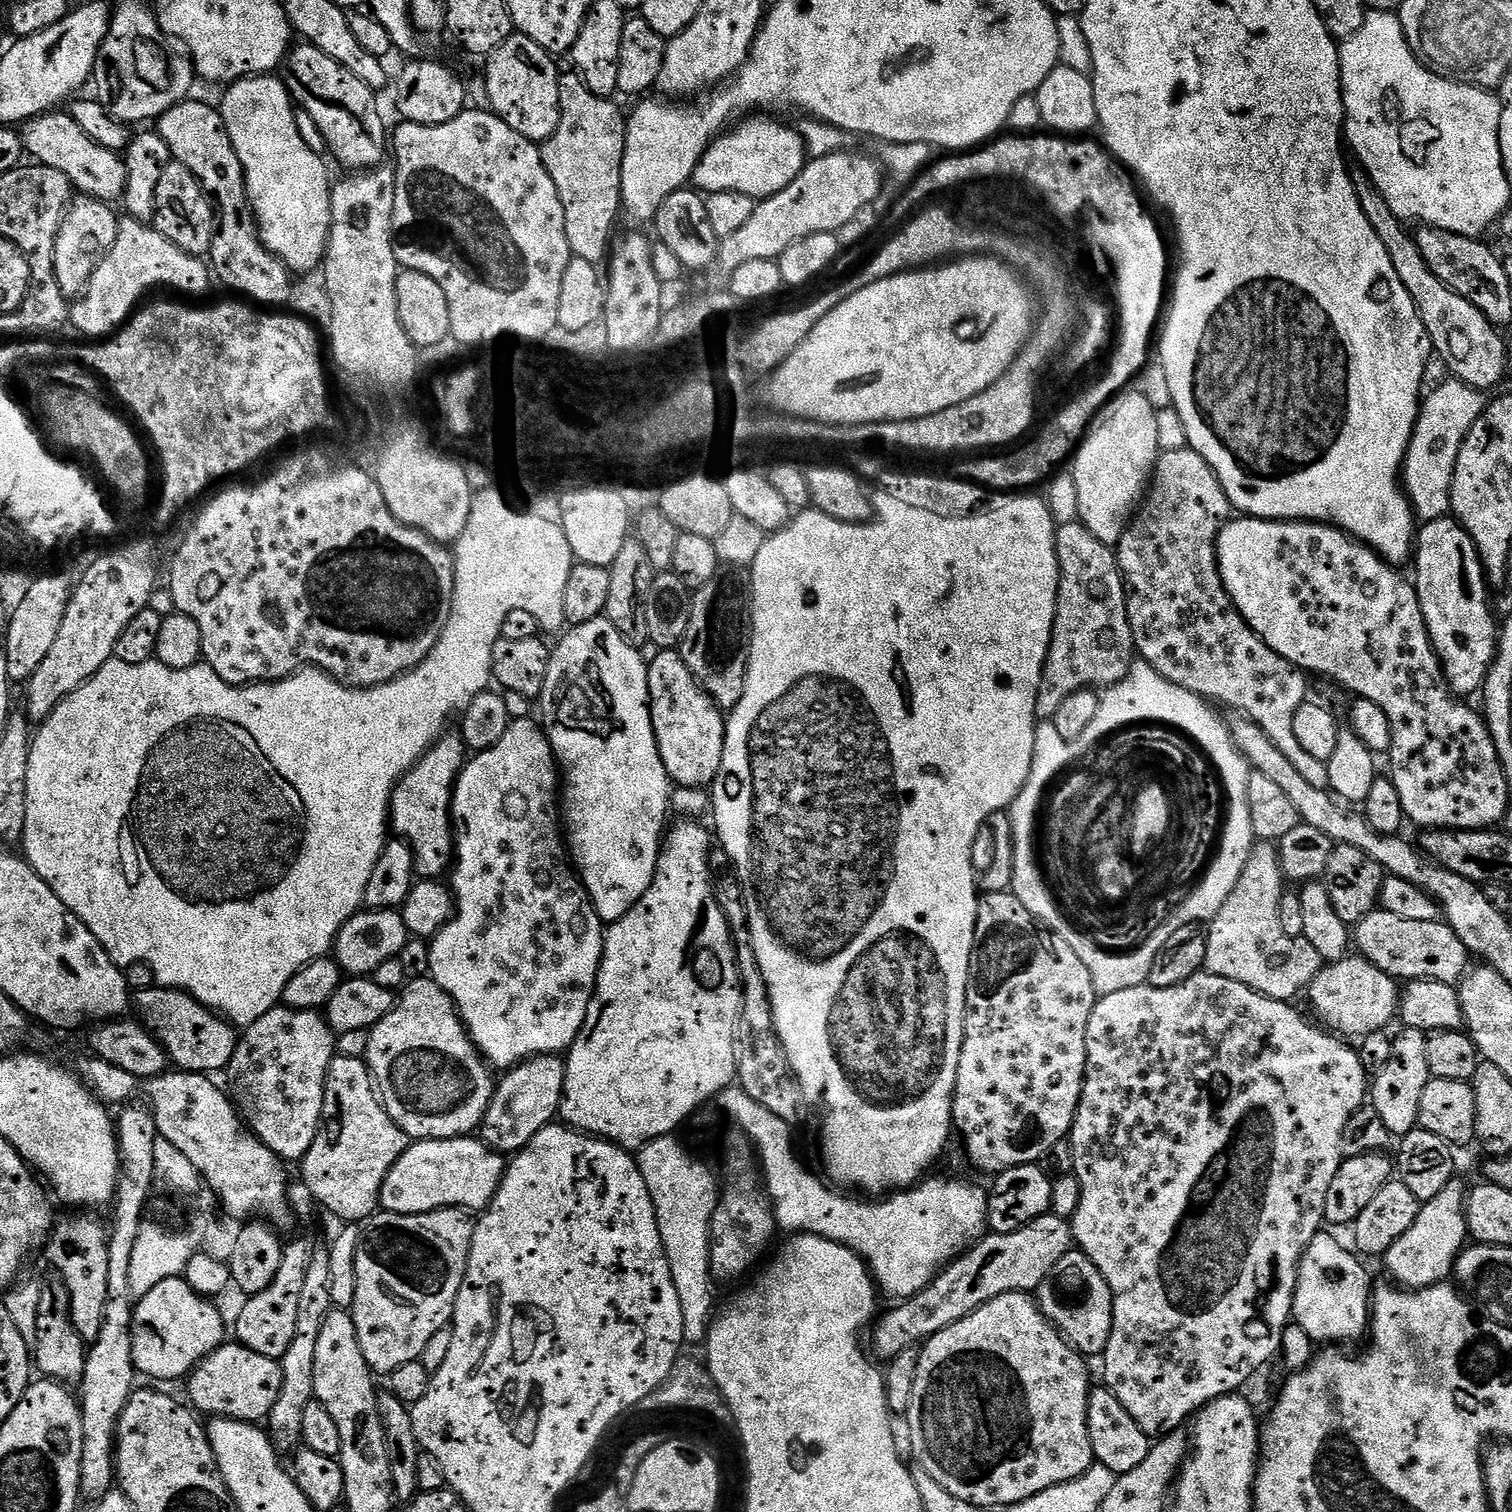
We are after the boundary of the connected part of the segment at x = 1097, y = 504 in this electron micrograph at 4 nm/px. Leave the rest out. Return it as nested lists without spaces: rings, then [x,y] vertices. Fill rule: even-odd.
[[[1132,391],[1121,392],[1092,419],[1092,425],[1084,433],[1084,439],[1074,453],[1071,461],[1073,464],[1070,464],[1074,486],[1078,486],[1079,523],[1084,524],[1086,530],[1098,538],[1098,542],[1109,546],[1119,544],[1125,528],[1132,523],[1150,487],[1152,474],[1156,471],[1156,461],[1161,453],[1158,446],[1158,410],[1146,402],[1143,391]]]

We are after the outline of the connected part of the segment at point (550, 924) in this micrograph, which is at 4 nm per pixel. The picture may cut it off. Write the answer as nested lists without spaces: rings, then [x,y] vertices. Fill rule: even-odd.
[[[535,719],[513,720],[506,734],[498,738],[494,746],[485,752],[477,752],[465,763],[464,769],[456,779],[456,788],[452,792],[452,827],[454,829],[454,867],[451,869],[450,887],[456,902],[456,911],[451,920],[431,937],[430,940],[430,976],[442,990],[450,994],[452,1003],[468,1029],[473,1044],[480,1049],[483,1059],[493,1069],[511,1070],[517,1064],[529,1060],[532,1056],[550,1056],[567,1053],[578,1038],[586,1022],[588,1007],[596,989],[596,979],[600,969],[600,959],[604,953],[606,925],[596,913],[596,907],[584,889],[566,847],[566,836],[562,831],[562,812],[558,807],[558,765],[556,755],[544,732]]]

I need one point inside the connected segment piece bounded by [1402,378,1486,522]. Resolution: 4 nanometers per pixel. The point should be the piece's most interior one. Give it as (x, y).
(1446, 415)

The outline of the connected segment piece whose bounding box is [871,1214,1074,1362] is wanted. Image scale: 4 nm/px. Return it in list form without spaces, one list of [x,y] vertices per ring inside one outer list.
[[[1051,1214],[1038,1218],[1013,1232],[985,1235],[971,1245],[964,1255],[956,1257],[940,1275],[934,1277],[930,1286],[926,1286],[908,1300],[899,1301],[895,1305],[897,1308],[890,1309],[884,1317],[881,1315],[875,1321],[874,1327],[871,1329],[871,1332],[873,1331],[873,1349],[871,1348],[871,1351],[877,1357],[880,1355],[881,1361],[893,1360],[898,1354],[902,1354],[902,1350],[923,1345],[924,1341],[929,1340],[934,1334],[946,1330],[946,1326],[954,1326],[954,1322],[966,1318],[971,1312],[978,1310],[986,1302],[998,1298],[1002,1294],[1010,1294],[1011,1292],[1035,1293],[1041,1282],[1050,1274],[1050,1270],[1054,1270],[1054,1266],[1058,1266],[1059,1260],[1067,1252],[1073,1251],[1073,1248],[1071,1223]]]

